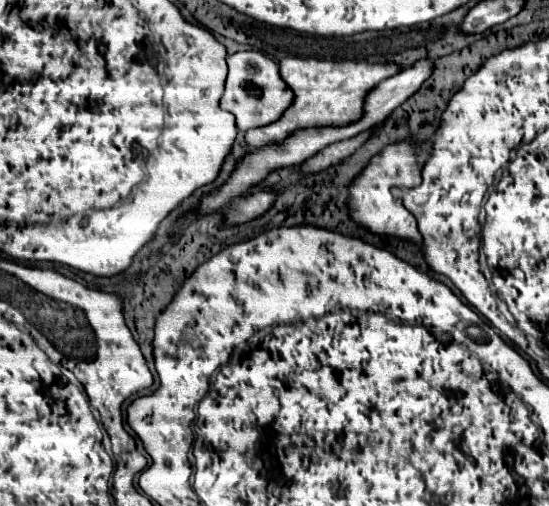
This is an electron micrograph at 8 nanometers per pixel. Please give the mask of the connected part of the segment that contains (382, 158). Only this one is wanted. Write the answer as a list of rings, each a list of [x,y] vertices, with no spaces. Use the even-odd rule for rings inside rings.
[[[400,142],[384,148],[378,156],[374,156],[370,160],[370,166],[366,166],[366,170],[350,186],[350,198],[348,198],[350,216],[358,224],[366,226],[376,234],[392,234],[392,236],[406,238],[420,244],[422,238],[416,230],[416,220],[412,218],[410,212],[404,210],[400,190],[404,192],[418,186],[420,166],[428,158],[428,150],[430,150],[428,146],[418,146],[418,150],[414,150],[410,142]]]

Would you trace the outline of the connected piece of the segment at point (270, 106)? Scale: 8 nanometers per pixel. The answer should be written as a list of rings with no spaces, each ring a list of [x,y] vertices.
[[[236,52],[226,58],[228,78],[220,100],[220,106],[236,116],[238,130],[246,132],[250,128],[262,128],[276,122],[284,110],[294,102],[294,92],[280,78],[278,64],[260,52]]]

